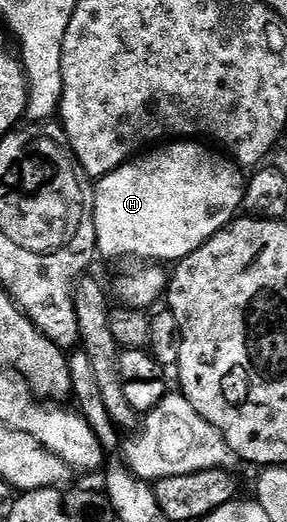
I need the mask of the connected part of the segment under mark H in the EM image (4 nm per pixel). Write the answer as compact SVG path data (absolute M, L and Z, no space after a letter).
M203 141L164 142L128 159L116 171L109 172L94 184L95 246L102 258L104 255L107 259L143 259L139 261L174 265L233 222L240 214L247 188L244 168L226 154L210 151L206 146L210 147Z

